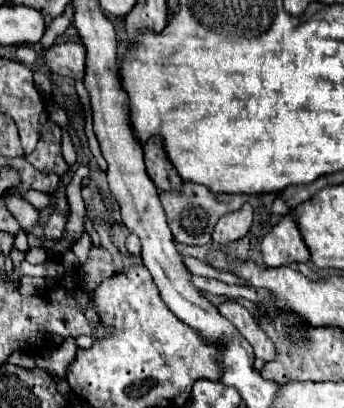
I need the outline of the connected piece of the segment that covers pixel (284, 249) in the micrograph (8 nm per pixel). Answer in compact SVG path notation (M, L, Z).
M288 213L264 239L262 255L268 267L288 265L290 261L308 261L310 251L298 229L296 215Z

